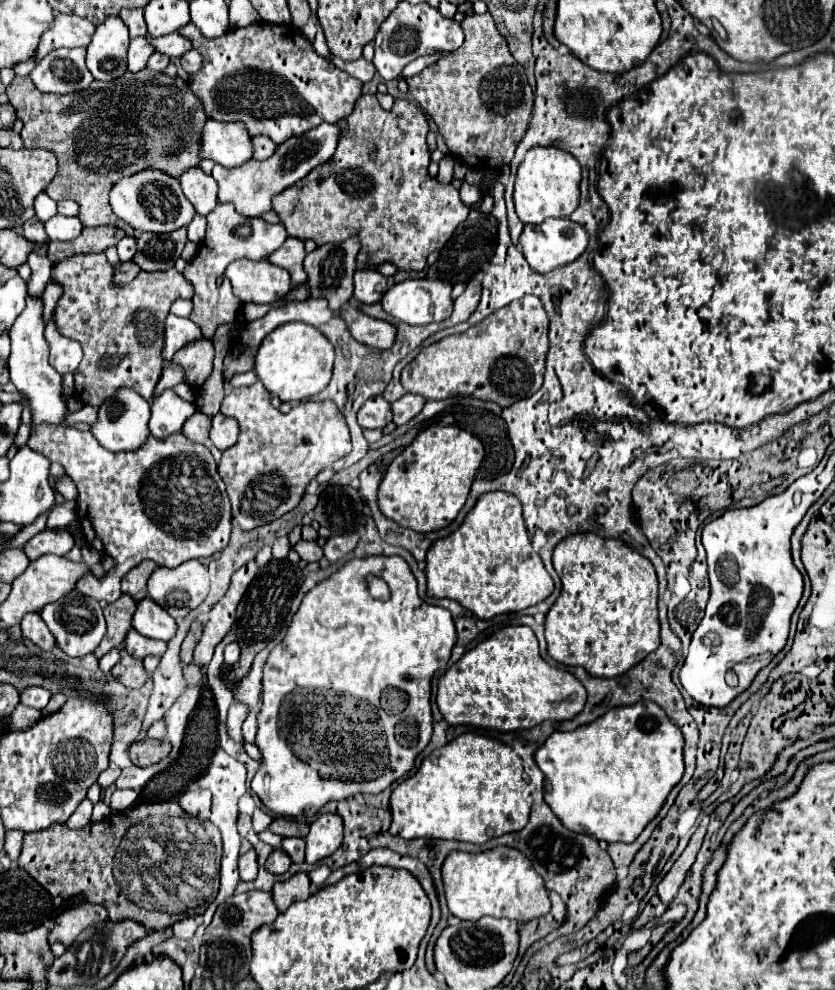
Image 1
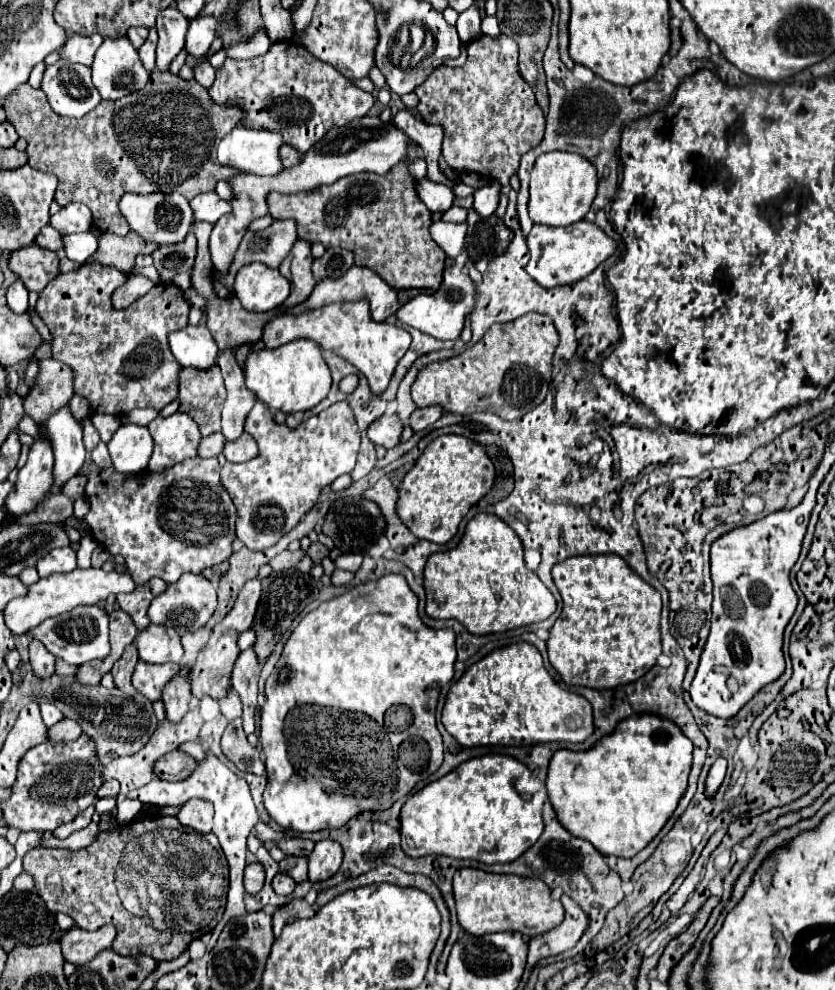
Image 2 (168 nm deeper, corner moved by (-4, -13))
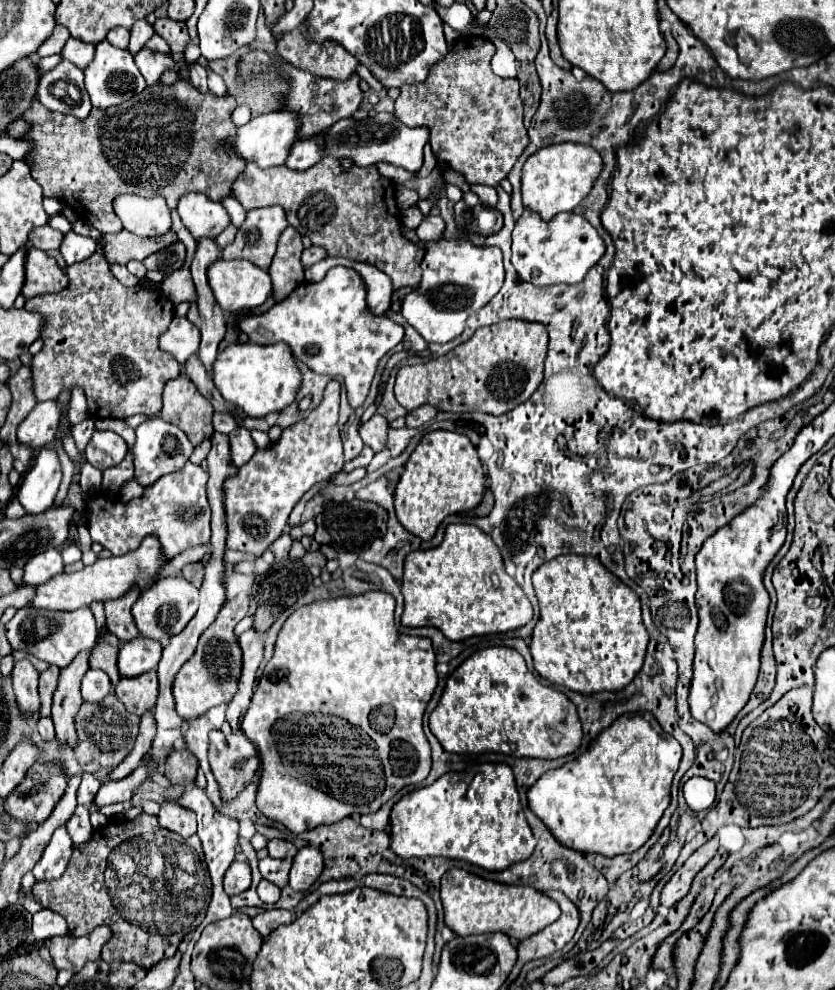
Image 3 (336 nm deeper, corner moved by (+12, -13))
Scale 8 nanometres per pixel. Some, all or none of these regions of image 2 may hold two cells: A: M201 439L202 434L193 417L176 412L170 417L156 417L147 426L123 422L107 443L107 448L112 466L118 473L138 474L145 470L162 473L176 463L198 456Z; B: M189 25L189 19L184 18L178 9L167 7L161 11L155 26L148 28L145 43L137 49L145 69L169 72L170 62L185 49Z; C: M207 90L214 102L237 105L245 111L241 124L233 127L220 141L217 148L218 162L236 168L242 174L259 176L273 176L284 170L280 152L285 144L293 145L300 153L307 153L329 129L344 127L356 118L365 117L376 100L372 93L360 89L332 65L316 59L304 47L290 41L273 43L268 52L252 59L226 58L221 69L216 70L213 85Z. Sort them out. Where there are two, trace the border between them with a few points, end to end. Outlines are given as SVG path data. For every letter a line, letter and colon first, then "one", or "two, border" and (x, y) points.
A: two, border (147, 426), (153, 441), (152, 451), (147, 460), (147, 469)
B: two, border (155, 26), (158, 35), (154, 50), (155, 69)
C: two, border (240, 124), (249, 128), (265, 128), (277, 131), (285, 143)

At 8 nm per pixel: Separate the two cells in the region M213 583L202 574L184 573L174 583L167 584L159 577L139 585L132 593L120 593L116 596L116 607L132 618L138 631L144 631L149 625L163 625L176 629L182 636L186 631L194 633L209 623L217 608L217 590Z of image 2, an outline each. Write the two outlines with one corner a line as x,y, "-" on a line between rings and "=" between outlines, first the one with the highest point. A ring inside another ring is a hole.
184,573
174,583
167,584
164,593
152,600
148,608
151,624
163,625
176,629
182,636
186,631
194,633
209,623
217,608
217,590
213,583
202,574
=
153,577
150,581
139,585
132,593
120,593
116,596
116,607
125,611
132,618
138,631
144,631
151,625
148,608
155,597
167,589
167,583
159,577

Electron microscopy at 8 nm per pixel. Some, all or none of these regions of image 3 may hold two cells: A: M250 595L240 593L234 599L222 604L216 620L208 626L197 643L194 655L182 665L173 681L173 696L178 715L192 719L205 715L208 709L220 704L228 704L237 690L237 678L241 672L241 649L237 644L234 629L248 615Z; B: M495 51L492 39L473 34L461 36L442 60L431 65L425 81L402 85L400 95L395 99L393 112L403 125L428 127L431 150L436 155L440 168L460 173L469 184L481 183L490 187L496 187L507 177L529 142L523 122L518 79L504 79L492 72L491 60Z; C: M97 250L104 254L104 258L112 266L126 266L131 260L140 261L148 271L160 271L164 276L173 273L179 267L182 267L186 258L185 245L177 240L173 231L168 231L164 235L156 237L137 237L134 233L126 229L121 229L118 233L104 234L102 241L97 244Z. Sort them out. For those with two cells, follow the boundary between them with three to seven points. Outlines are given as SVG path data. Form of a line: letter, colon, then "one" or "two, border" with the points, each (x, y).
A: one
B: one
C: two, border (176, 239), (172, 244), (152, 252), (140, 261)

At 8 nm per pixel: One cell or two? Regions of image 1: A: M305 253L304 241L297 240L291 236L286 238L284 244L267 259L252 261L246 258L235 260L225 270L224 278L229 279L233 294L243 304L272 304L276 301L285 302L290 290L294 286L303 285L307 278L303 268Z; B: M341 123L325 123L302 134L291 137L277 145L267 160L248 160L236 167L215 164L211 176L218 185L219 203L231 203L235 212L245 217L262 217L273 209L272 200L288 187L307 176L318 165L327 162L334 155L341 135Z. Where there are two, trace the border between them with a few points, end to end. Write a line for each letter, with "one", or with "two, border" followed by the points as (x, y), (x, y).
A: two, border (266, 259), (283, 267), (289, 273), (294, 285)
B: one

